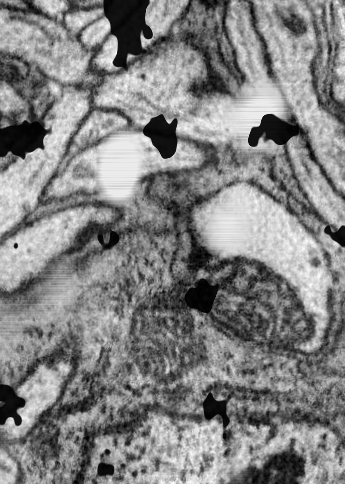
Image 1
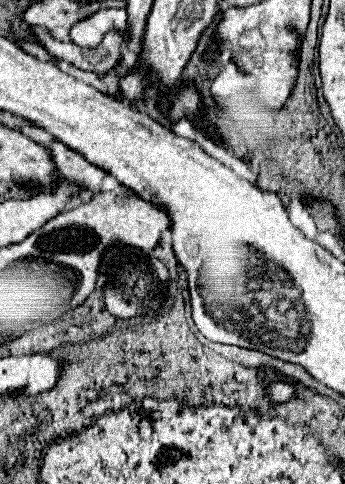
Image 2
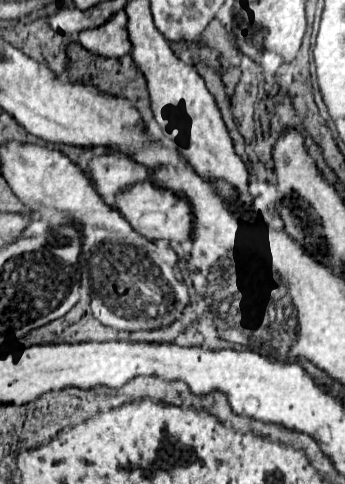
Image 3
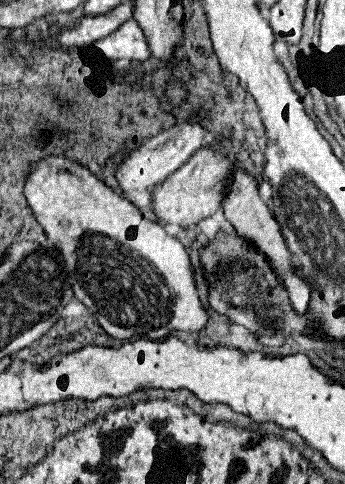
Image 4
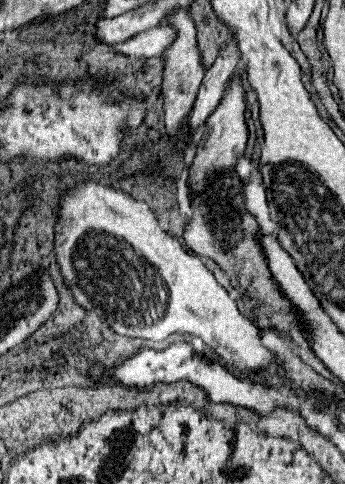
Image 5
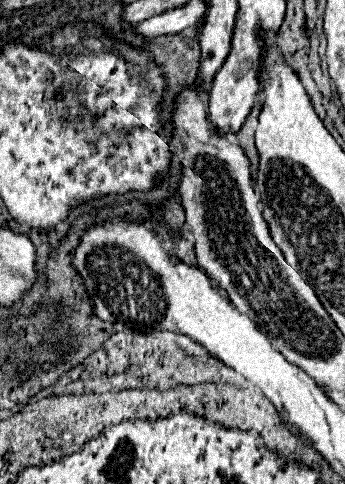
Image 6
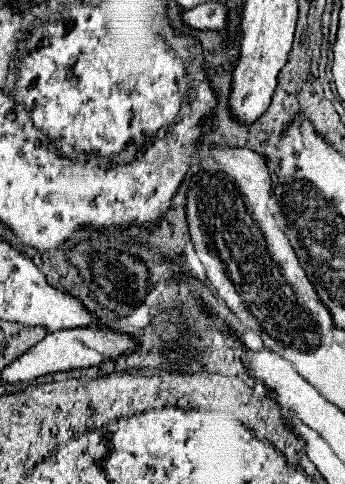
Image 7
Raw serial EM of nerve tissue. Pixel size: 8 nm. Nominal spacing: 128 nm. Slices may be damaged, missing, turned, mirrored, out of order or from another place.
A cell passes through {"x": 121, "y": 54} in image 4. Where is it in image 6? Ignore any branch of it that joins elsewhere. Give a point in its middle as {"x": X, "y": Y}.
{"x": 172, "y": 23}

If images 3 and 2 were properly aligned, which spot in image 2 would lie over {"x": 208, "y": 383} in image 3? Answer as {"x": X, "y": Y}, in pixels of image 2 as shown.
{"x": 208, "y": 380}

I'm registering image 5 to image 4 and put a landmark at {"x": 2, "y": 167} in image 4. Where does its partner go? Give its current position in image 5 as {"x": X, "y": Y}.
{"x": 6, "y": 169}

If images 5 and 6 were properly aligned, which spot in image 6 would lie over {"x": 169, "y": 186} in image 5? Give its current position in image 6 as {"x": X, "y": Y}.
{"x": 181, "y": 193}

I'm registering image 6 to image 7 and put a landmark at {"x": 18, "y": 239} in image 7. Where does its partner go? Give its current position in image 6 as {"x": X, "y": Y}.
{"x": 28, "y": 248}

